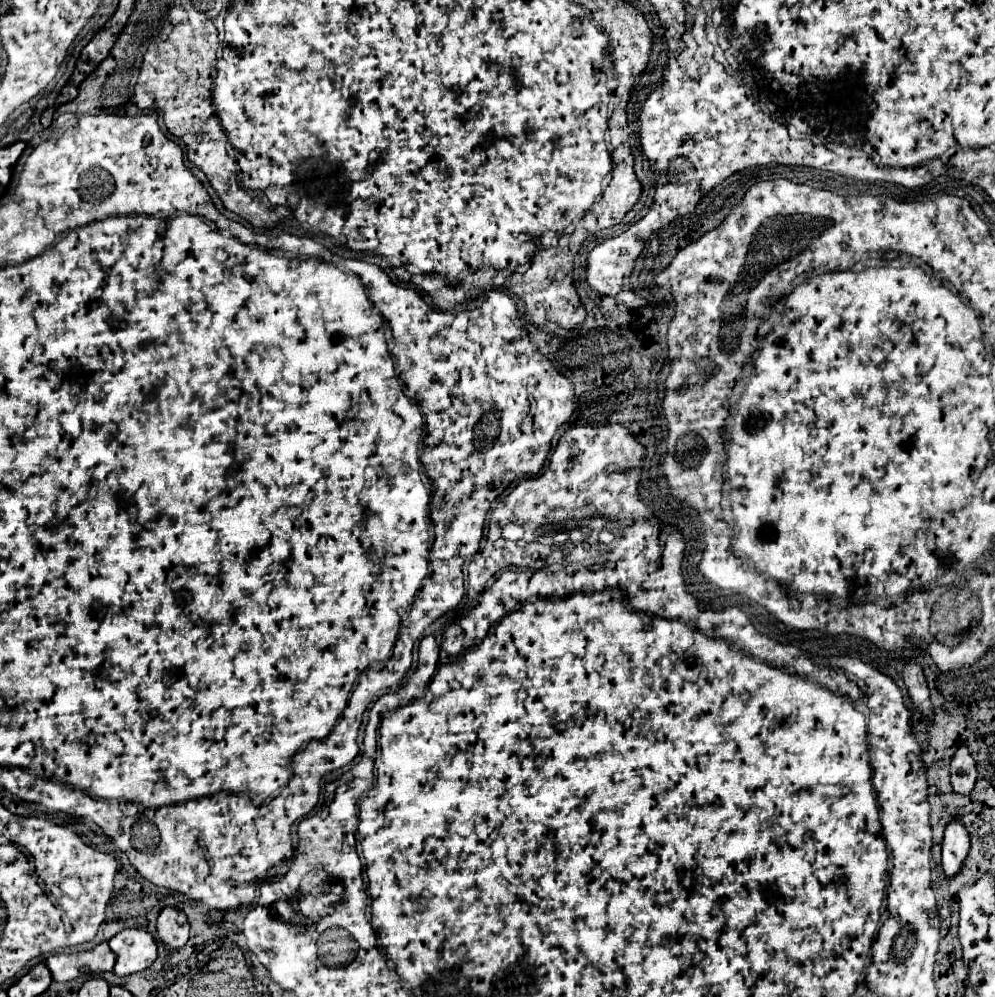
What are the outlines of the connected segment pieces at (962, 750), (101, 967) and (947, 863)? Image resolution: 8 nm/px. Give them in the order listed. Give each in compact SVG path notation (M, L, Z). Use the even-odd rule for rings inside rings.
M959 745L959 749L955 751L955 755L951 759L951 785L953 785L955 793L969 795L973 791L975 779L977 779L975 759L971 757L971 753L965 745Z
M103 941L97 947L81 953L71 955L51 955L45 963L51 969L53 981L71 981L83 973L95 973L95 971L111 971L115 965L113 951L109 949L109 943Z
M951 821L945 829L943 841L943 869L947 877L959 873L967 853L969 853L969 831L961 825L961 821Z

